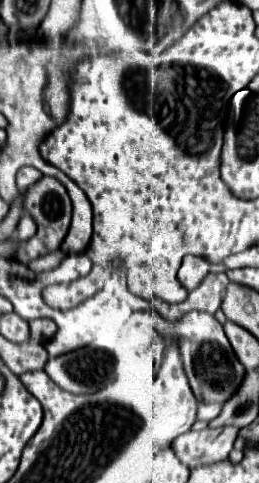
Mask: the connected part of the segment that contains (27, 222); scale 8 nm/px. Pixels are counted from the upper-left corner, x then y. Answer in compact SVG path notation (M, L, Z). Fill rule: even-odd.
M24 214L22 220L18 222L16 236L18 236L18 240L28 240L28 238L32 238L32 236L36 234L36 230L38 230L38 226L36 226L36 222L32 220L32 216L30 216L30 214Z

